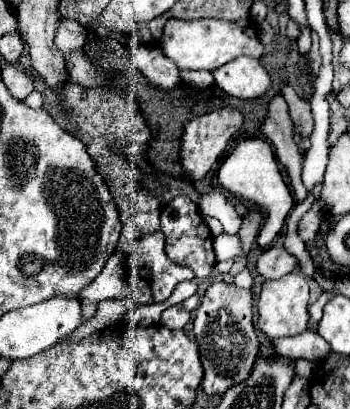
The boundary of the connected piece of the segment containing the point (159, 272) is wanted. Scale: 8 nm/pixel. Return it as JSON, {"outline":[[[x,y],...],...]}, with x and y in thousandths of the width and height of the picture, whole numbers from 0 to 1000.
{"outline":[[[463,565],[400,579],[400,604],[417,614],[411,677],[389,697],[377,697],[377,711],[354,726],[354,736],[389,746],[457,741],[491,721],[491,711],[514,687],[554,682],[554,667],[537,653],[491,643],[474,628]]]}

